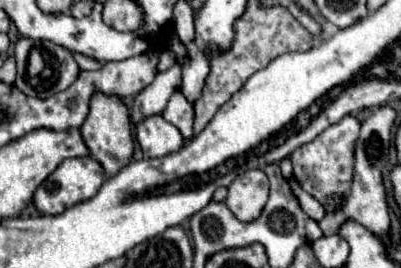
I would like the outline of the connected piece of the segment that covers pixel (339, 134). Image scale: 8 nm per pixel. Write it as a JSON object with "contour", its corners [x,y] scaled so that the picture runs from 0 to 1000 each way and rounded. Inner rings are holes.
{"contour":[[[860,433],[850,455],[830,463],[810,493],[800,493],[786,522],[746,545],[726,575],[731,604],[731,664],[746,679],[746,694],[786,731],[810,776],[845,784],[870,716],[875,716],[875,642],[880,642],[880,537],[895,507],[895,448],[880,433]]]}

